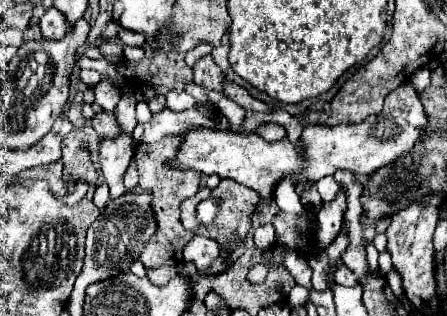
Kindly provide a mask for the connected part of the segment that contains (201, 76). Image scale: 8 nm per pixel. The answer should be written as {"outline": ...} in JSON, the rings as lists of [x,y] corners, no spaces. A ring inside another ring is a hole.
{"outline":[[[206,55],[204,59],[198,61],[198,65],[194,67],[194,83],[210,89],[210,91],[218,91],[224,95],[224,87],[226,87],[226,75],[224,71],[214,63],[212,55]]]}

